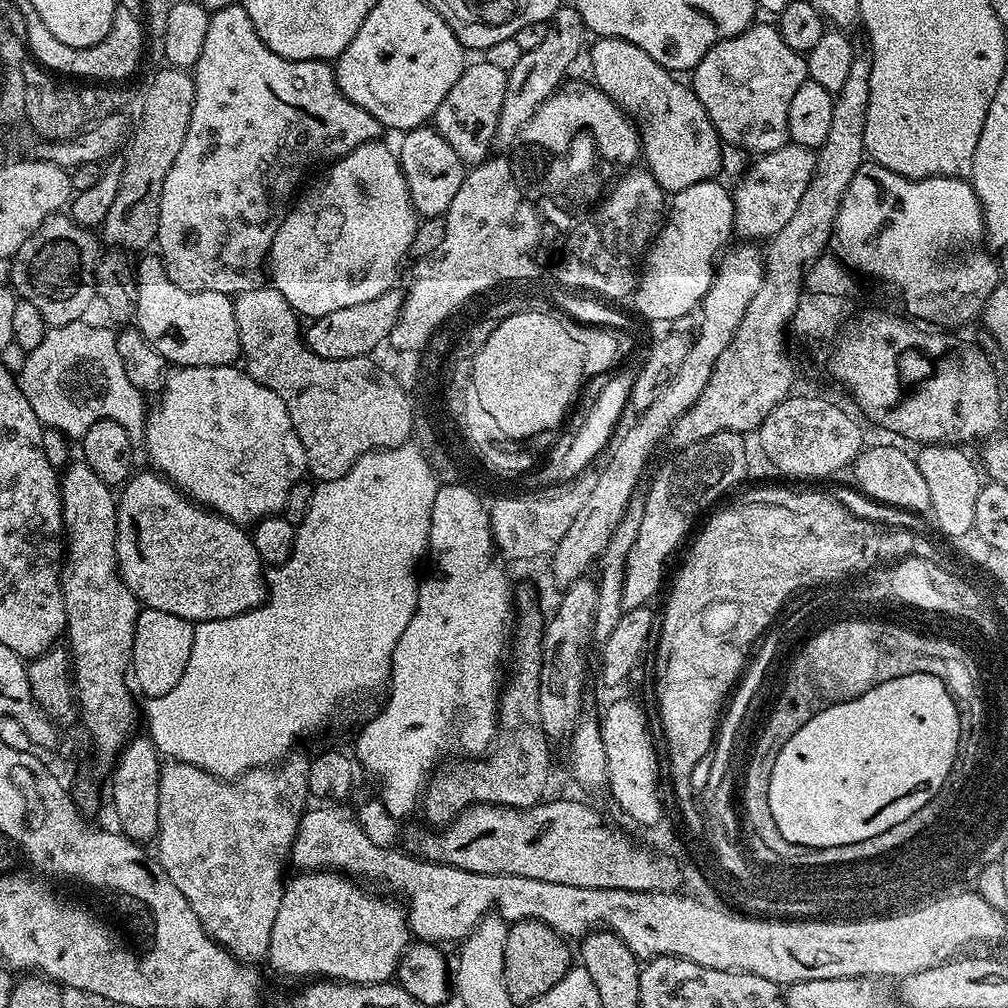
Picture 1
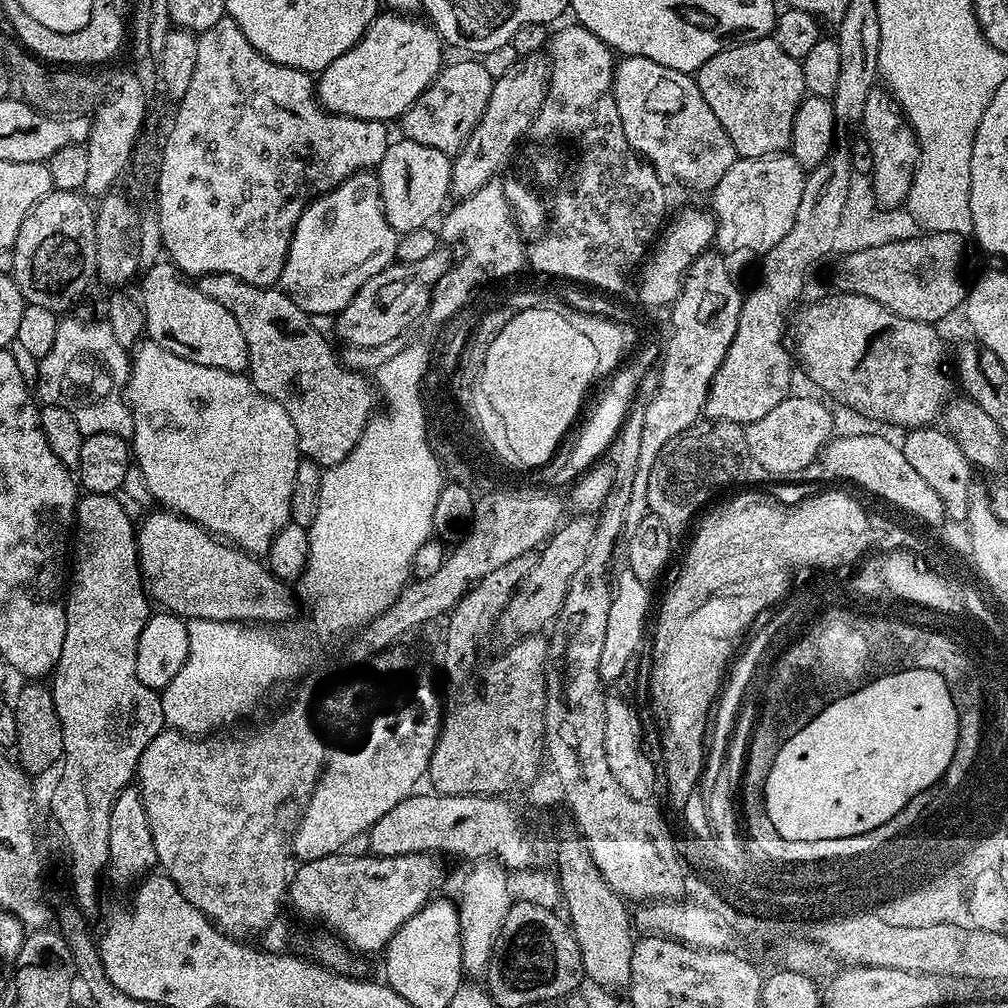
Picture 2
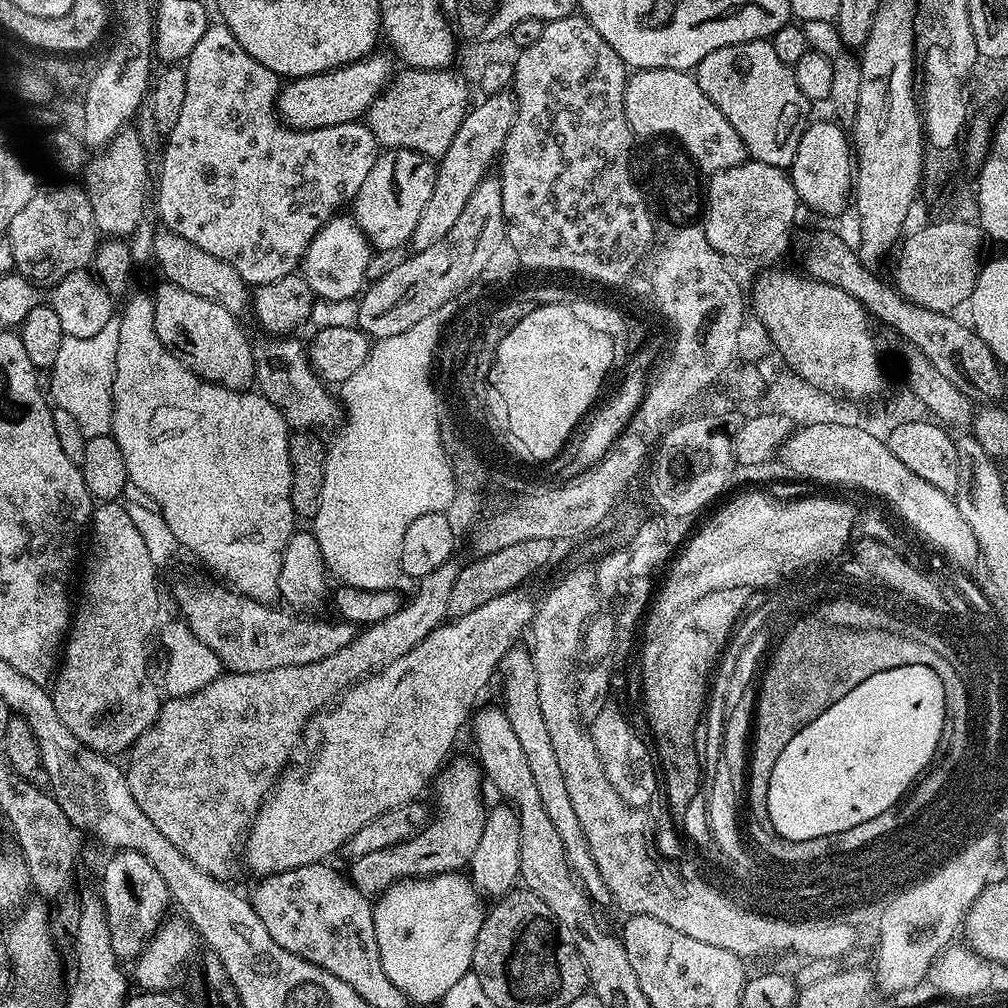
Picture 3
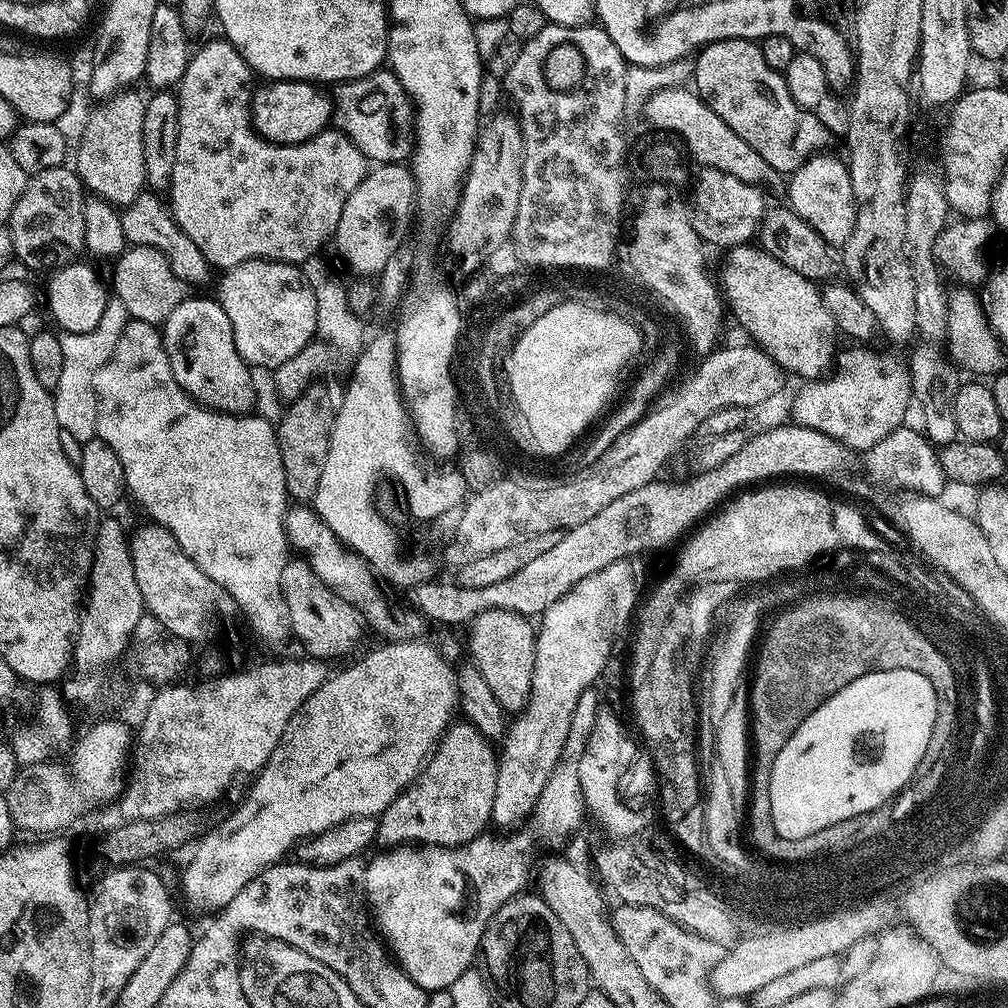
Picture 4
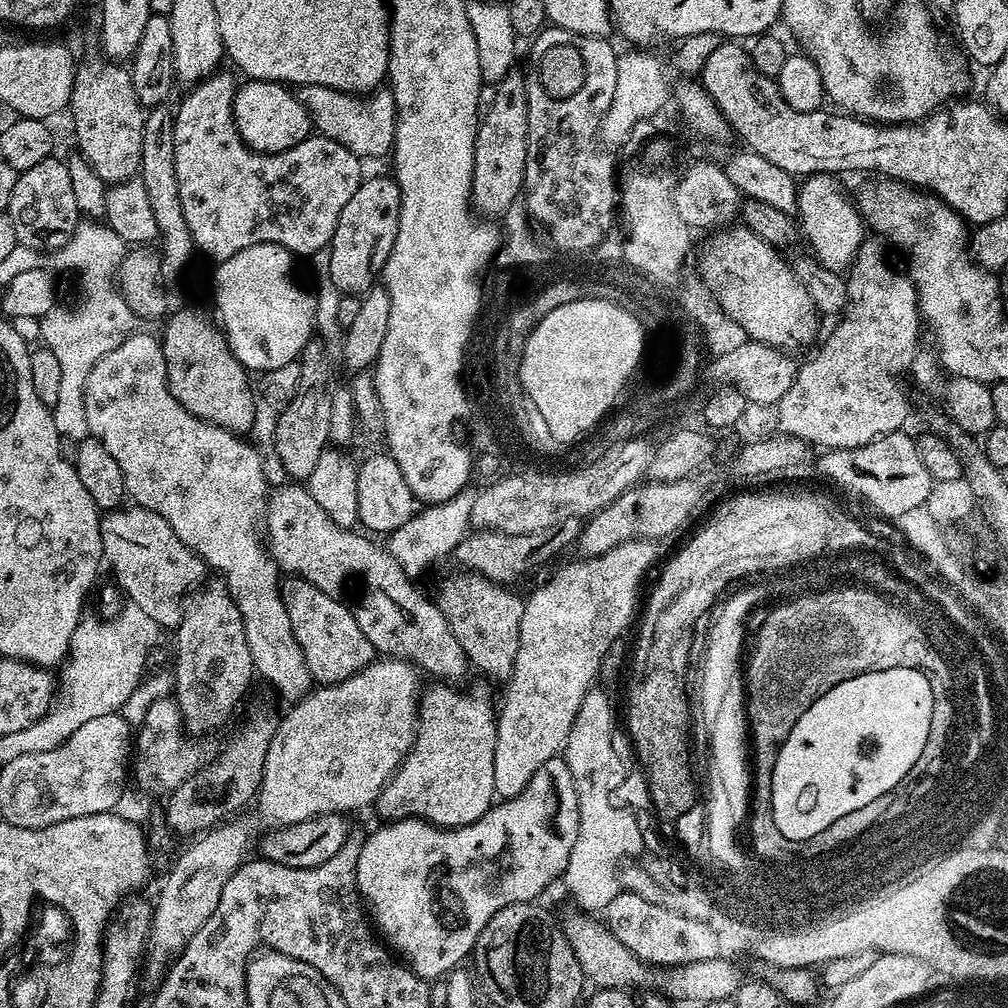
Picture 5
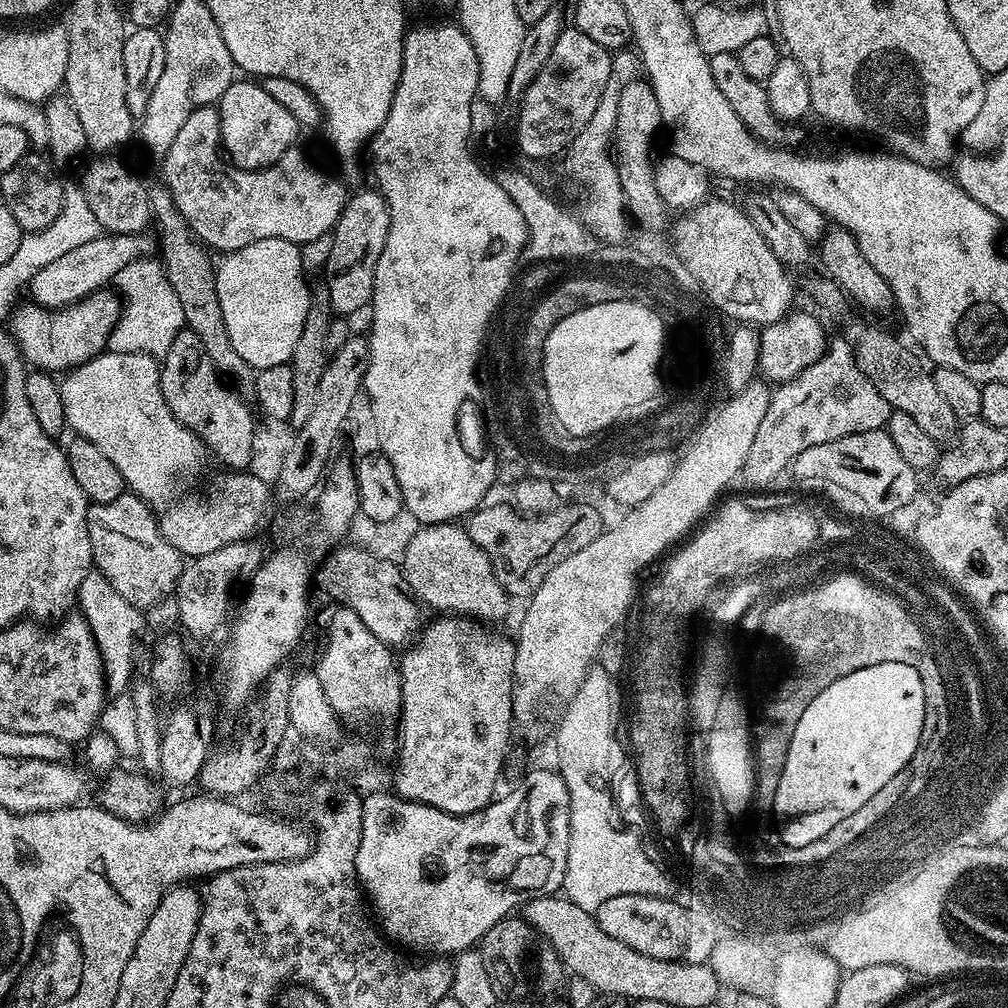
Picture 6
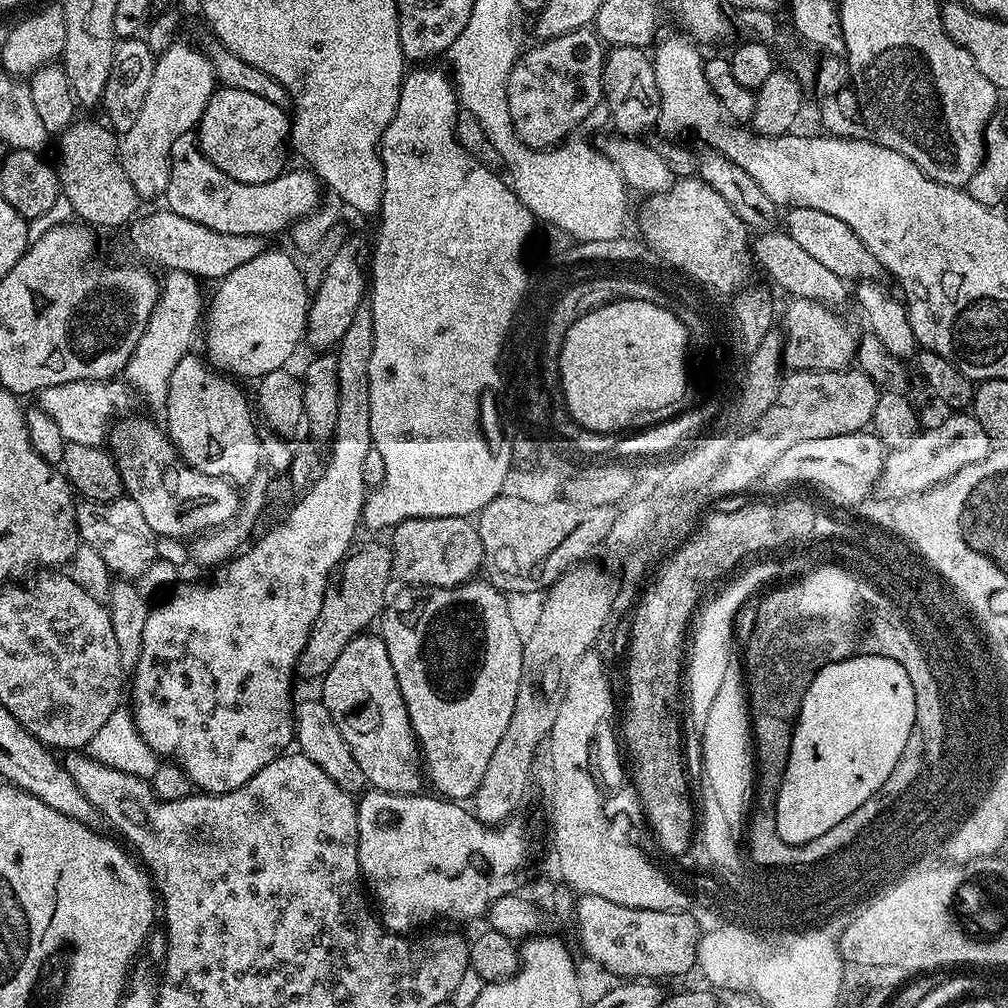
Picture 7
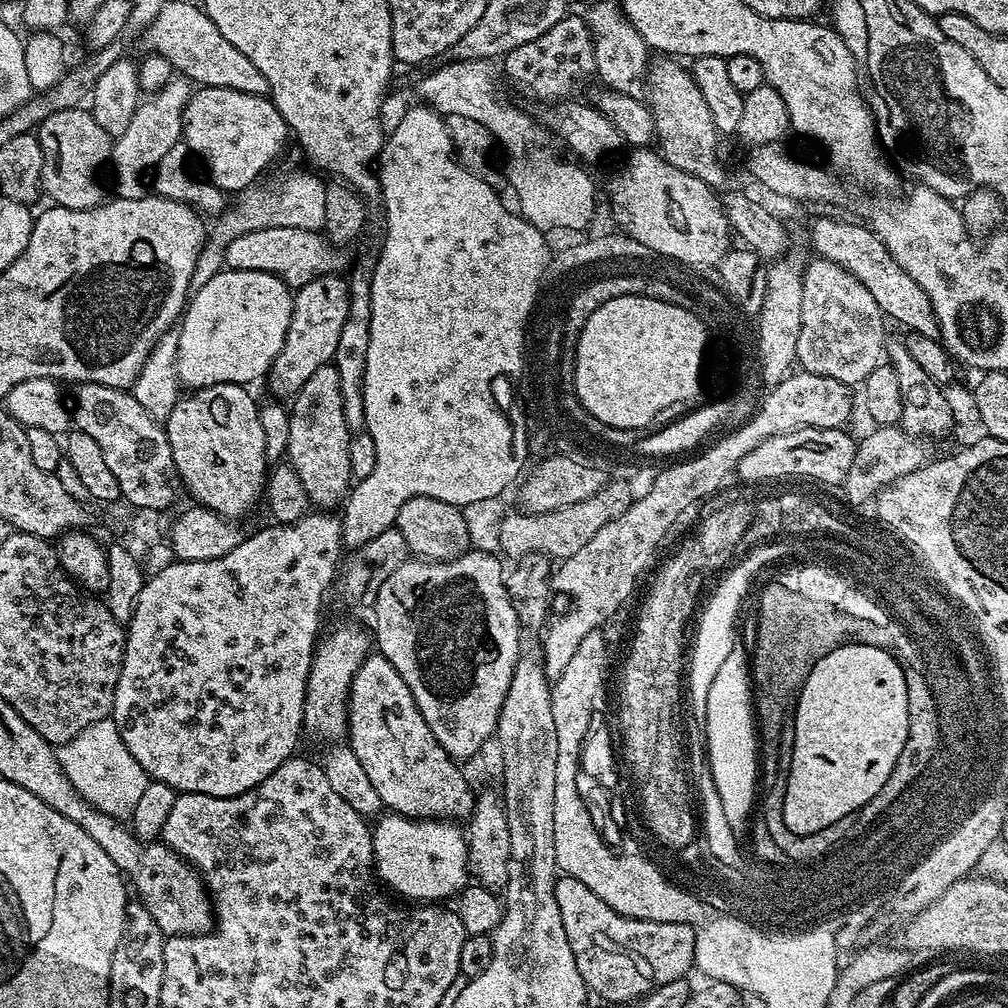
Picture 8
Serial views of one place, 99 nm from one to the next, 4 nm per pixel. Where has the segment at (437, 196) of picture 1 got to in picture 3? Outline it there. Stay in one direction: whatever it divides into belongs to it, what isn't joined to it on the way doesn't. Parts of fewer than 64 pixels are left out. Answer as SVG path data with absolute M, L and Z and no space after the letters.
M389 148L377 155L354 201L356 225L364 231L373 249L400 246L411 241L414 226L418 226L418 218L422 218L426 202L430 202L435 177L436 164L420 152Z

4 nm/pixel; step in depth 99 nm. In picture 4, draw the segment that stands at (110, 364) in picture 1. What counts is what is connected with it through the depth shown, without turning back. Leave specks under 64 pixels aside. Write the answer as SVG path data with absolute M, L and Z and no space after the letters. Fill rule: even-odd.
M116 299L116 308L106 306L108 316L102 314L104 328L100 332L90 330L89 332L66 332L60 336L62 342L62 375L58 377L58 386L54 390L52 401L54 402L54 414L60 423L60 431L65 437L73 436L77 445L84 444L87 440L97 439L96 423L98 422L98 410L94 407L96 394L94 381L98 370L106 366L114 346L118 346L116 328L122 332L126 320L116 320L116 312L123 312L124 306ZM76 340L84 340L84 348L92 348L92 356L84 356L84 364L76 364Z

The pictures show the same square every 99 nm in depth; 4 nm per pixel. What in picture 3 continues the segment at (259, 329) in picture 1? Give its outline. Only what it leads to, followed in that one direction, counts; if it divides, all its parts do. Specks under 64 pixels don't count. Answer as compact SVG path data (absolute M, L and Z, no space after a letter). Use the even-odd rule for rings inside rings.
M167 230L157 231L153 242L152 260L160 267L163 279L170 284L182 286L182 290L190 290L190 294L198 294L198 298L206 298L206 302L214 302L222 306L230 315L240 318L250 308L250 286L222 258L214 258L214 254L206 254L206 250L198 250L192 242L186 242L178 234ZM264 338L261 344L257 343L252 349L256 359L255 387L260 395L265 396L273 406L286 418L289 429L292 430L320 430L318 428L335 429L342 420L342 404L335 395L331 396L329 389L318 373L308 362L308 349L305 341L292 340L296 338Z

